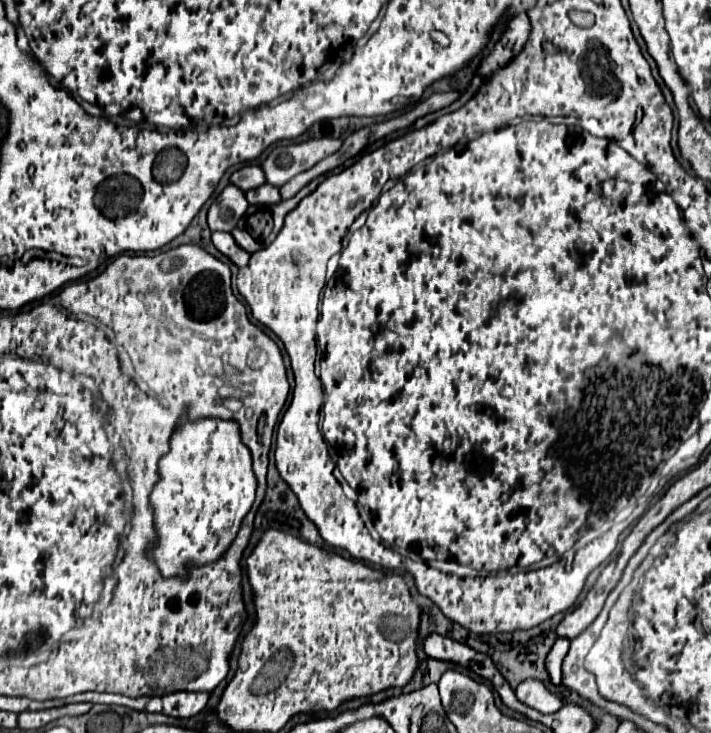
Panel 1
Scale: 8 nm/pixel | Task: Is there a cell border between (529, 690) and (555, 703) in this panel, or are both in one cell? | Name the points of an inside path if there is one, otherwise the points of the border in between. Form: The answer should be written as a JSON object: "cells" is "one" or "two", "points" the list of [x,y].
{"cells":"one","points":[[542,698]]}

